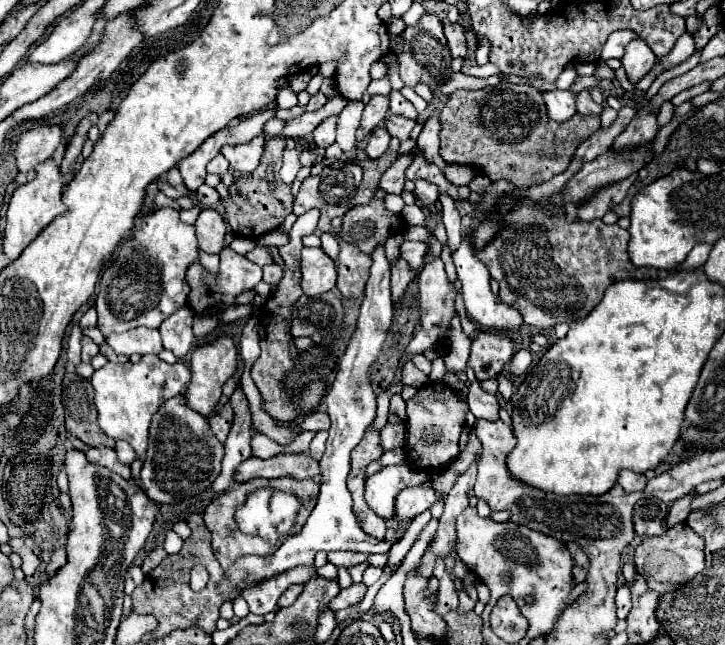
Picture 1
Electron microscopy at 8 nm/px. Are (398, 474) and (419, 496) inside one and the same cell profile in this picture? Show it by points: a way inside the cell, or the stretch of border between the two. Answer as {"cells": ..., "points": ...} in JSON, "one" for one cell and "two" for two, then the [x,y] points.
{"cells":"two","points":[[391,521],[391,517],[394,515],[394,500],[395,497],[398,495],[398,492],[401,492],[402,490],[411,487],[423,486]]}

